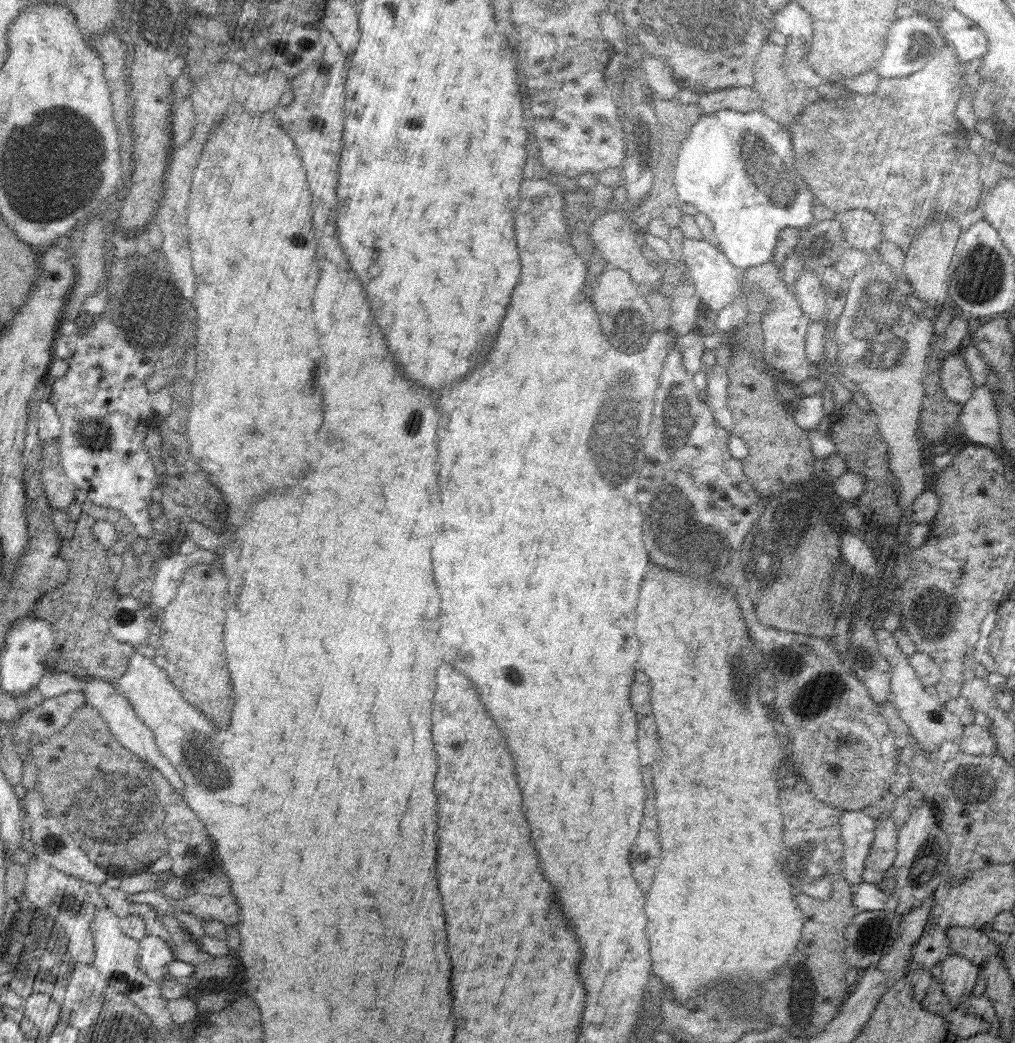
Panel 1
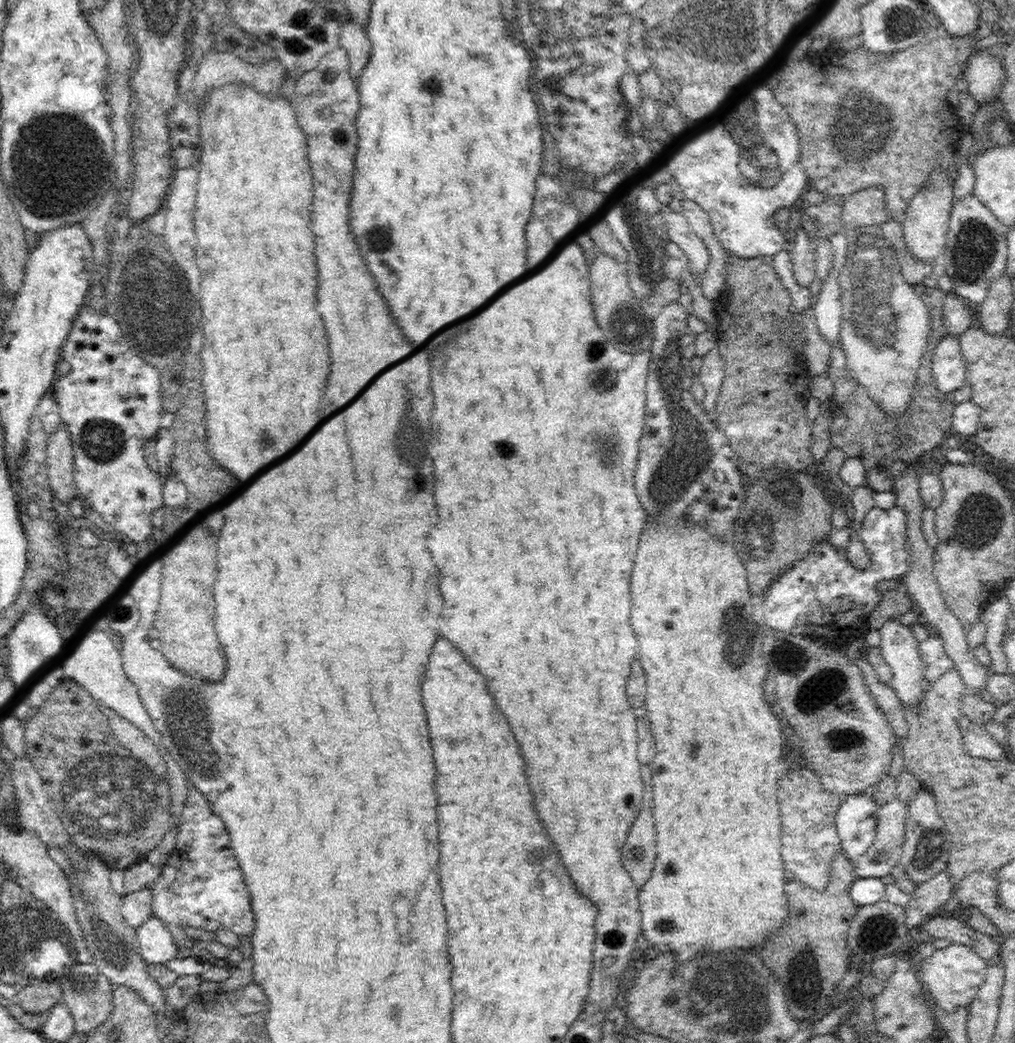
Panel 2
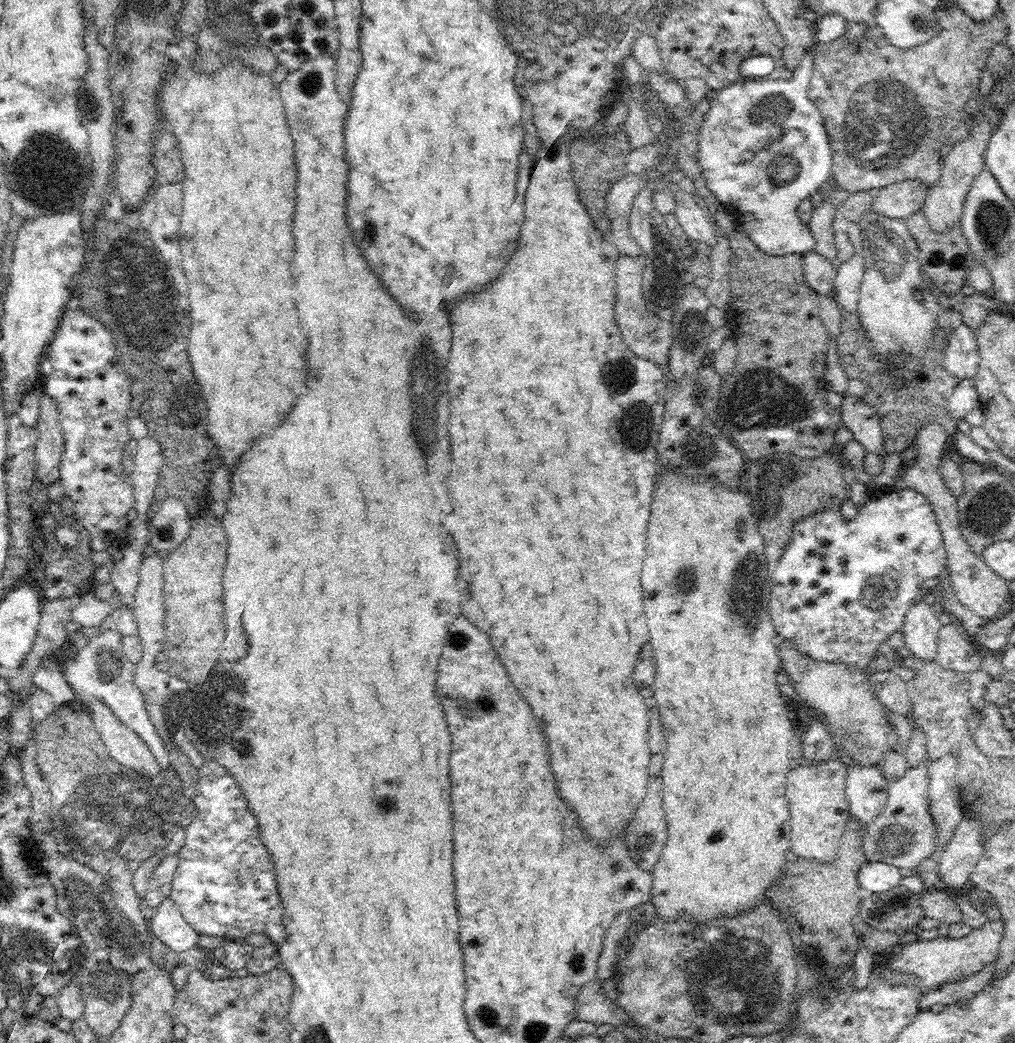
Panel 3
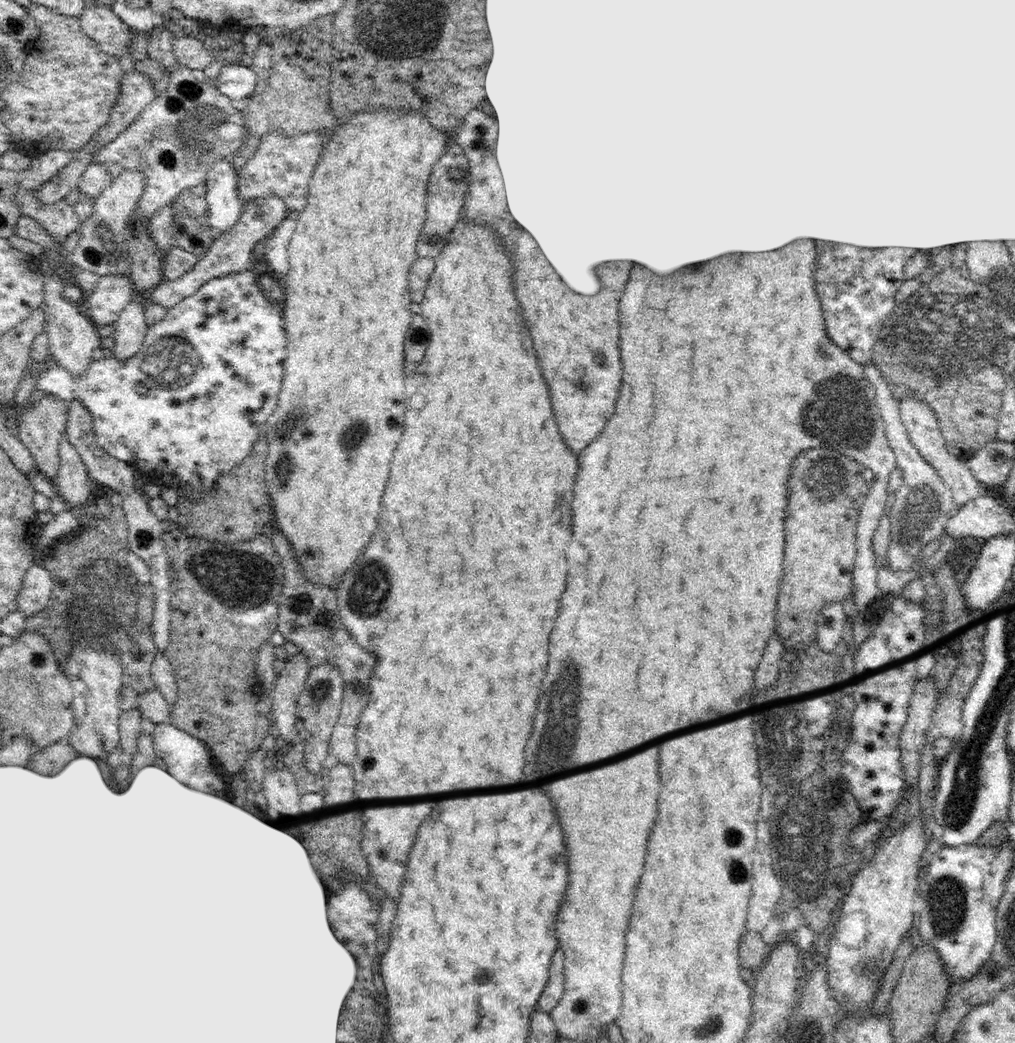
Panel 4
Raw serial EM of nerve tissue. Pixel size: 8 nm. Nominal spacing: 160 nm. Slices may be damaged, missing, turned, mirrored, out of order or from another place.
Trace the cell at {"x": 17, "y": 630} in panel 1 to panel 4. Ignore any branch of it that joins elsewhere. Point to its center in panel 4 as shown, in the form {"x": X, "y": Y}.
{"x": 985, "y": 582}

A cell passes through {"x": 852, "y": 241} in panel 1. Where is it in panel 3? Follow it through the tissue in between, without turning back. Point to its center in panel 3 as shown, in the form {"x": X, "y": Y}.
{"x": 900, "y": 201}

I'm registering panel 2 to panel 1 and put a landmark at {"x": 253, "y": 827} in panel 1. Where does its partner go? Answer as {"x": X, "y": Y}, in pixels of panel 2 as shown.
{"x": 247, "y": 821}

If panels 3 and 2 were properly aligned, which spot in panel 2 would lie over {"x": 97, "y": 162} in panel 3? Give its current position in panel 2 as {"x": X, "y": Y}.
{"x": 109, "y": 154}

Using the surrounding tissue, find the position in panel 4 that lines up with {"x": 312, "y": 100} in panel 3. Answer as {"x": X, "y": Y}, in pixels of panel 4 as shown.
{"x": 593, "y": 979}

